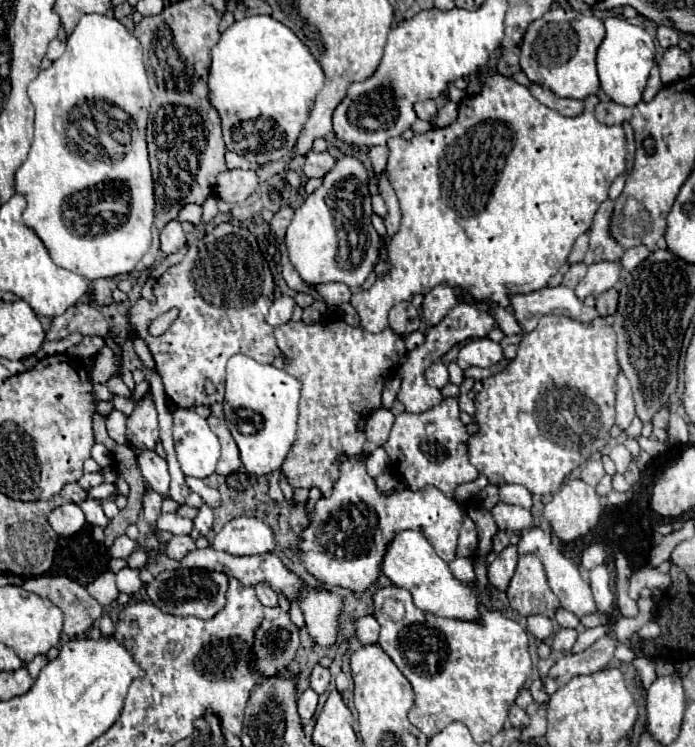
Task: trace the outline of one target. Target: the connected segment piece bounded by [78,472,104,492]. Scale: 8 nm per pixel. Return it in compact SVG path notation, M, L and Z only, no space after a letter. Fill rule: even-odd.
M94 472L94 474L84 474L84 476L78 480L78 484L88 492L90 488L98 486L102 480L104 480L104 478L102 478L102 472Z

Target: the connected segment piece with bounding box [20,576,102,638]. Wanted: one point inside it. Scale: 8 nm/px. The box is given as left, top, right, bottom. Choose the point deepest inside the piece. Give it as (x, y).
(80, 610)

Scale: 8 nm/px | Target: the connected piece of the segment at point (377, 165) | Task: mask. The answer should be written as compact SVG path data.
M374 146L370 148L370 162L376 174L382 174L386 168L386 158L388 158L388 148L386 146Z

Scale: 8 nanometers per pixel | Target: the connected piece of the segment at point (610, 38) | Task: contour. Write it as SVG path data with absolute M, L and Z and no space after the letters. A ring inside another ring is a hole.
M618 16L606 18L604 26L606 26L606 38L602 40L602 44L598 48L598 56L596 56L602 90L616 104L636 106L642 100L642 92L644 92L648 74L654 66L654 52L656 52L654 40L644 28L634 26Z

